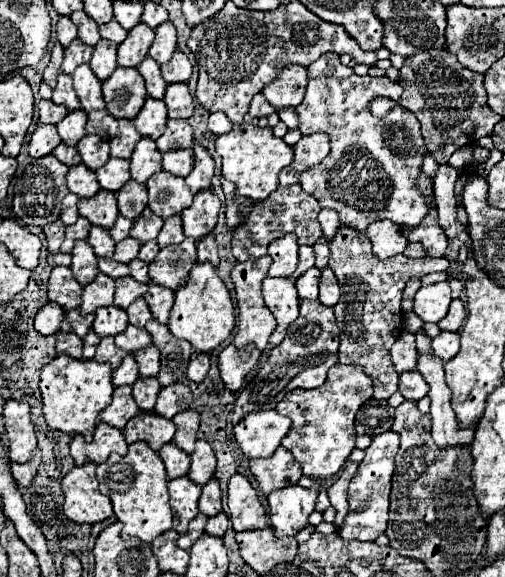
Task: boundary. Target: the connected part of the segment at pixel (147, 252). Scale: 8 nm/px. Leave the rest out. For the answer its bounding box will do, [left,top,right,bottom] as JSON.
[138,240,158,264]

